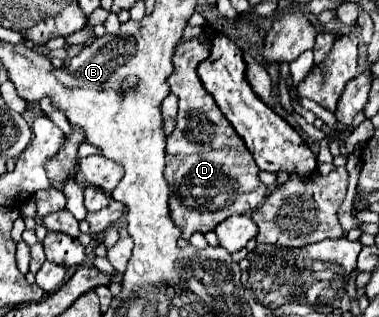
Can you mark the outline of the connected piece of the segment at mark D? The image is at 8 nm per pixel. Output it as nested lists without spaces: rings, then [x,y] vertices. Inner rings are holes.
[[[199,38],[183,40],[177,44],[173,52],[173,72],[167,80],[169,90],[179,98],[179,114],[177,114],[177,126],[173,134],[167,136],[167,168],[165,168],[165,180],[169,184],[169,214],[173,224],[181,230],[179,246],[187,246],[191,234],[201,232],[207,234],[215,230],[217,224],[221,224],[225,218],[233,214],[247,214],[259,208],[263,204],[267,186],[257,178],[259,168],[251,156],[251,152],[245,148],[241,136],[233,130],[229,120],[221,114],[215,100],[205,90],[203,82],[197,76],[197,66],[205,58],[209,58],[211,46]]]

